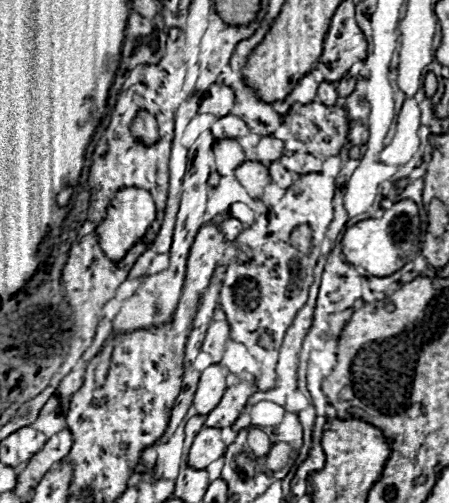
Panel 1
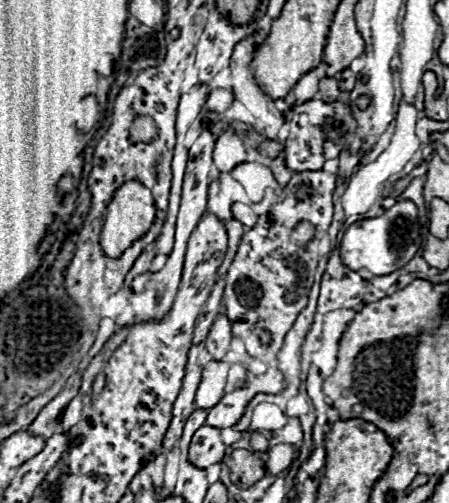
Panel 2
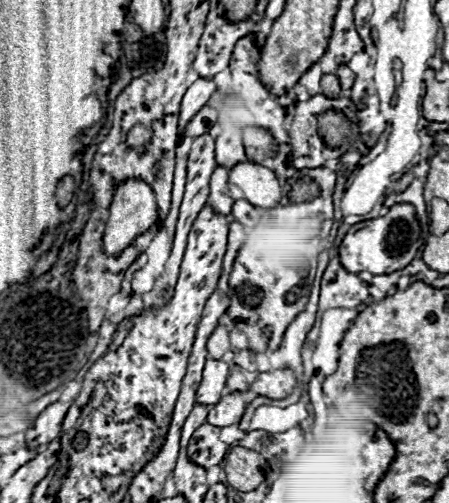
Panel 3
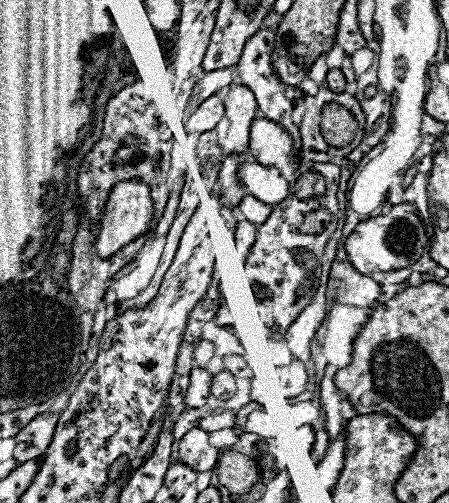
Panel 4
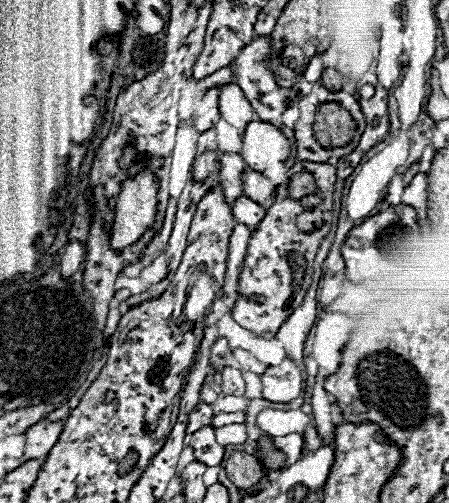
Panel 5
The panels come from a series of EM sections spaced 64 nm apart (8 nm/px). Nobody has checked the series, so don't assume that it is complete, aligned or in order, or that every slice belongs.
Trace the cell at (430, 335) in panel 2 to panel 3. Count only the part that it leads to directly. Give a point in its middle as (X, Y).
(448, 343)

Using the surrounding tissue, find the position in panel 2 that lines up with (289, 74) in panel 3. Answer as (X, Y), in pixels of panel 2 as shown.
(289, 74)

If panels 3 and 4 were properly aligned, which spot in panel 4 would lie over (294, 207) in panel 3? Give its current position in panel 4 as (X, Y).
(302, 204)

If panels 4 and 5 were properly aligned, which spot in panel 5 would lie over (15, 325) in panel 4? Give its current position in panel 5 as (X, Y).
(23, 321)

